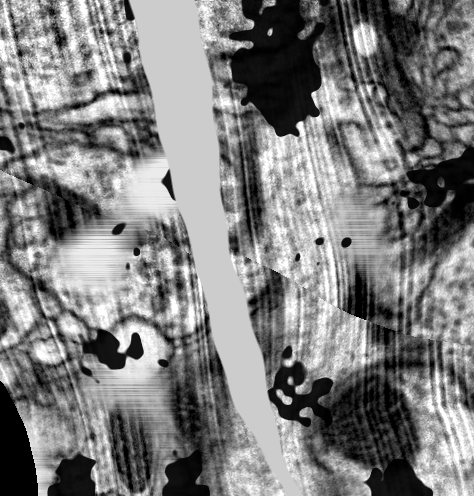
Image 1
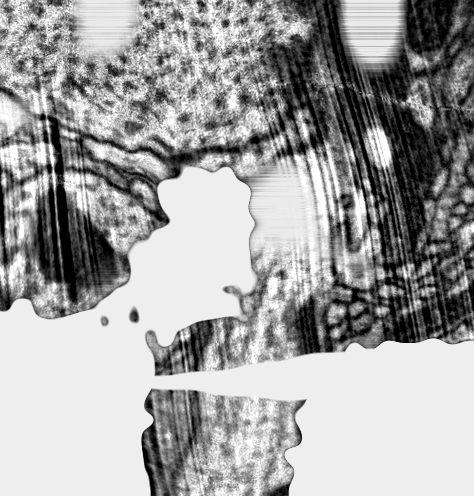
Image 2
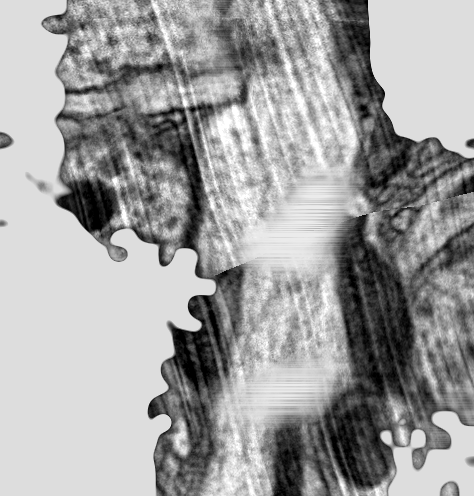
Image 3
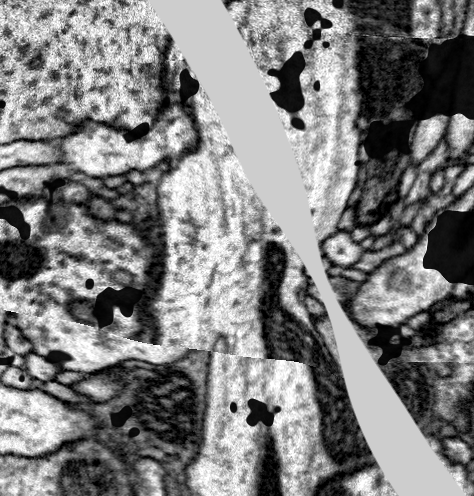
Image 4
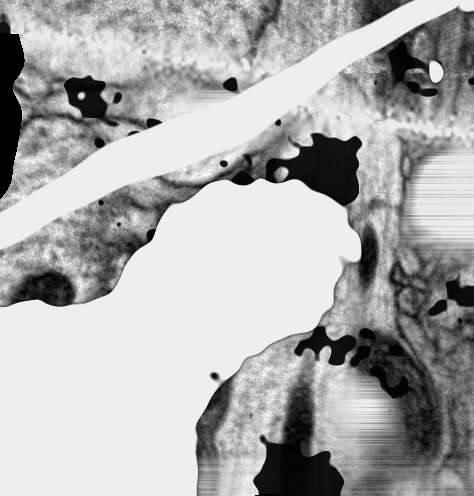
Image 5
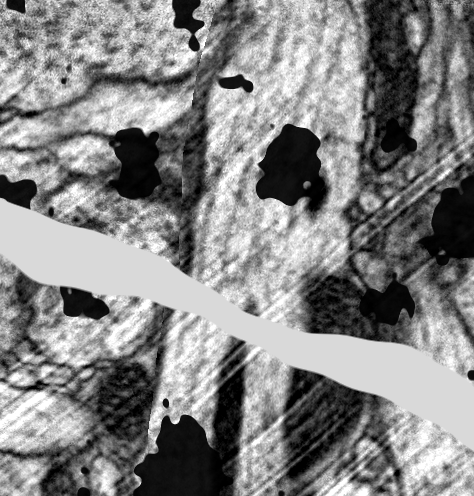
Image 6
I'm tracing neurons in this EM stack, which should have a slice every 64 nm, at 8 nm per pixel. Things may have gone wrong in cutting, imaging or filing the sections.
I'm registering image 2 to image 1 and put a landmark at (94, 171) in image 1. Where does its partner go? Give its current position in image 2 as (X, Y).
(117, 212)

